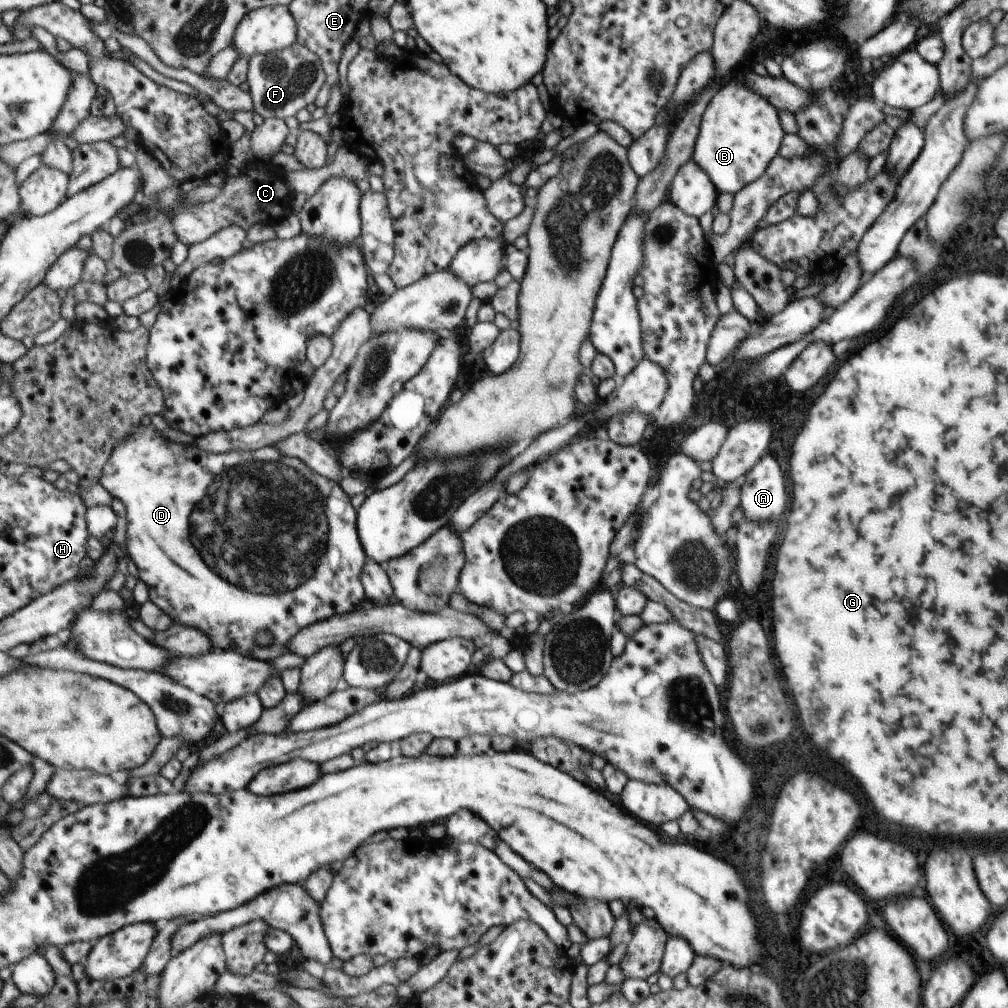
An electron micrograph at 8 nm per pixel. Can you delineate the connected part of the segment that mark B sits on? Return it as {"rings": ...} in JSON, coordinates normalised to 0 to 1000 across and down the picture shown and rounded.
{"rings":[[[726,78],[701,103],[687,157],[702,171],[712,191],[727,193],[758,173],[778,137],[773,109],[762,97],[734,81]]]}

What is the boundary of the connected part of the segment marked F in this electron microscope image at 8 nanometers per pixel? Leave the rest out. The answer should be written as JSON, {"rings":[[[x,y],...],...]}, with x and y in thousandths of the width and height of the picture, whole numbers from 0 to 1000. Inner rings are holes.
{"rings":[[[298,42],[281,51],[252,55],[249,58],[246,79],[252,109],[262,118],[290,117],[302,107],[307,108],[310,103],[313,103],[324,83],[324,77],[319,58]]]}

